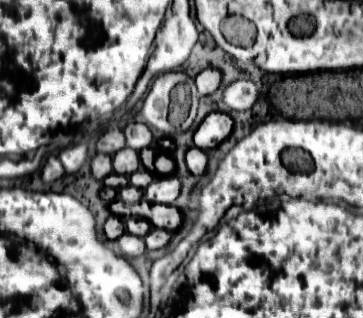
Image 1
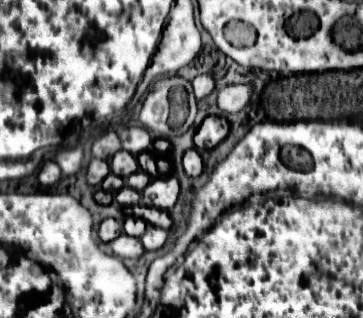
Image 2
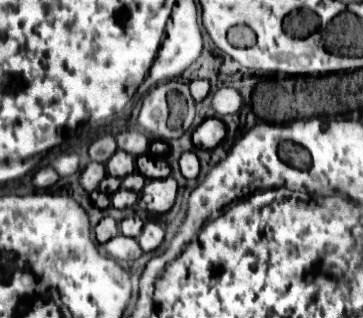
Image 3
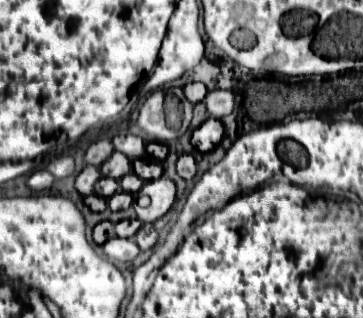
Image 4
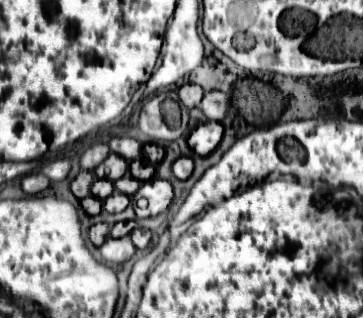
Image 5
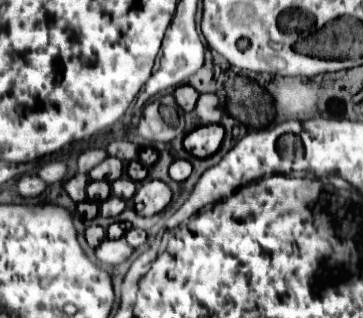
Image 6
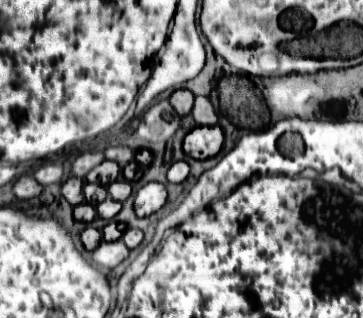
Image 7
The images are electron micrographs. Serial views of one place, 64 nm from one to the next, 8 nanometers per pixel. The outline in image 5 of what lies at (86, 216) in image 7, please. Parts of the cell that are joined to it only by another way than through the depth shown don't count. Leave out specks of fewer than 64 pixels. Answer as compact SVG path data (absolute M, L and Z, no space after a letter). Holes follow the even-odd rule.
M94 196L84 198L80 204L82 204L82 208L84 208L90 216L96 216L96 214L100 214L100 212L102 212L102 200L96 200Z

